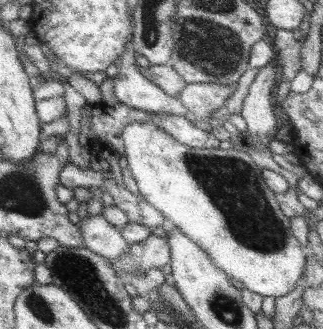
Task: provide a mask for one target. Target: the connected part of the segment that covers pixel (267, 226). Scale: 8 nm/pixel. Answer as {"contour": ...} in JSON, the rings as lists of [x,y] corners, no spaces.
{"contour":[[[145,122],[128,124],[122,132],[122,145],[144,201],[163,214],[167,225],[178,228],[198,244],[217,268],[261,297],[277,299],[295,290],[306,270],[307,248],[291,232],[290,218],[283,214],[276,194],[267,186],[261,169],[244,149],[191,148],[177,142],[153,123]]]}

